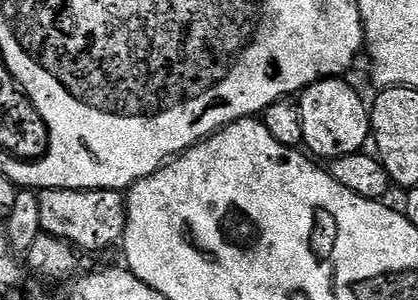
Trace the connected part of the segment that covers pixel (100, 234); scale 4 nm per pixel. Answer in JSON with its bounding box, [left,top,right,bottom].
[39,188,127,252]

